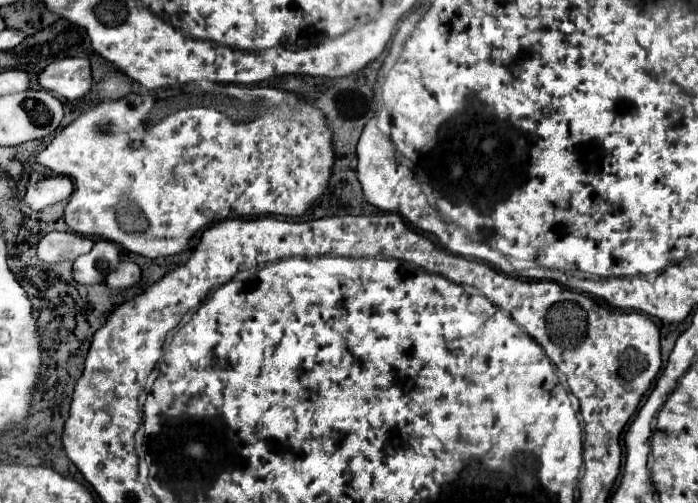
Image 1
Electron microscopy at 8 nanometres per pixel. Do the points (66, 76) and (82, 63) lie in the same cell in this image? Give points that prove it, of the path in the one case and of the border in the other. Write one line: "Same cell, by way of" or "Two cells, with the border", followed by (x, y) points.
Same cell, by way of (71, 70)

